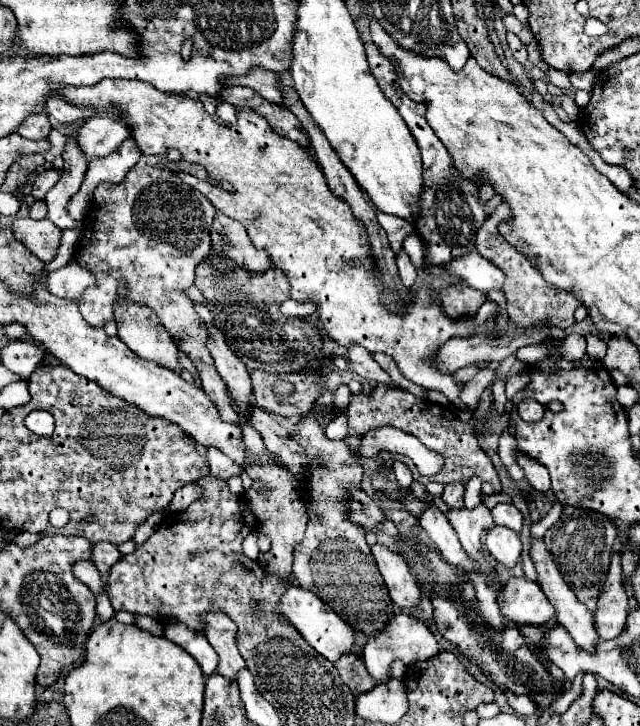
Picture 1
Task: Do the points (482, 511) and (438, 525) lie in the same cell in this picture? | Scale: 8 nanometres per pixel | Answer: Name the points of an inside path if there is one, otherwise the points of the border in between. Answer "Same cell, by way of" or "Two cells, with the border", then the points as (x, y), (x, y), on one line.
Two cells, with the border (445, 512), (446, 518), (450, 521), (450, 526), (453, 526), (453, 529), (457, 532), (462, 548), (473, 561), (477, 562)

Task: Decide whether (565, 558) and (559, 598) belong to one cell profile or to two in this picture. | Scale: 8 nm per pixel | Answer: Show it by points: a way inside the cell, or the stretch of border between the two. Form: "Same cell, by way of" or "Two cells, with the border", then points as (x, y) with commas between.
Two cells, with the border (544, 541), (565, 583), (567, 583), (569, 589), (573, 590), (575, 597), (586, 606)

